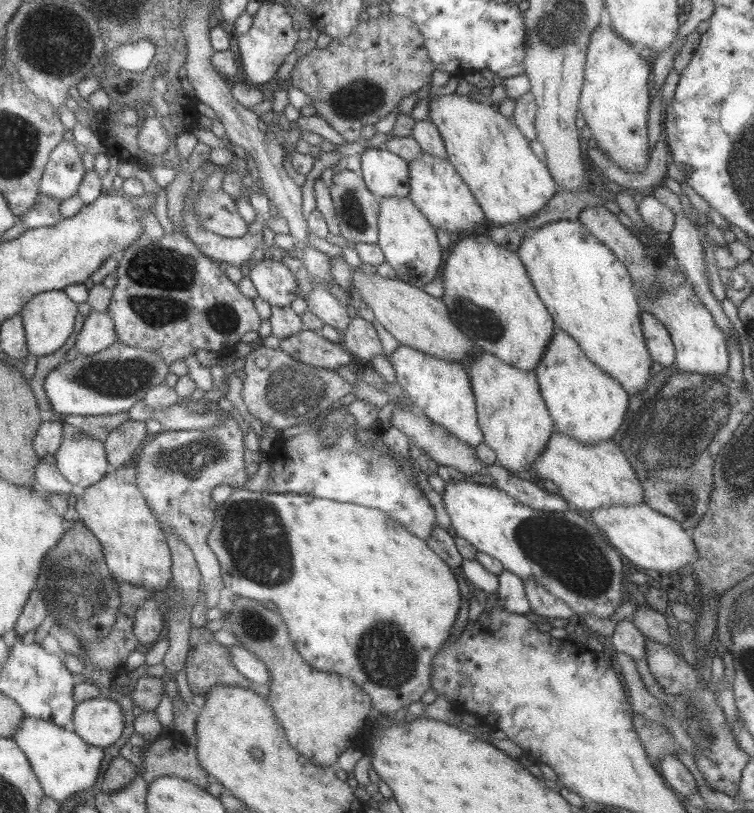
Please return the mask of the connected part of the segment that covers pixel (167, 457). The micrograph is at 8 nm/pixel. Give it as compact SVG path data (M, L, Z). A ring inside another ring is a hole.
M223 414L221 424L209 430L165 431L161 430L152 436L144 445L135 470L137 470L139 489L147 498L147 502L156 512L163 530L175 531L194 550L196 560L203 575L206 588L206 608L213 608L221 600L221 590L217 582L222 579L222 562L211 548L209 536L213 530L217 516L218 503L213 500L213 490L222 484L239 488L249 482L250 474L245 468L245 430L237 424L237 420Z

